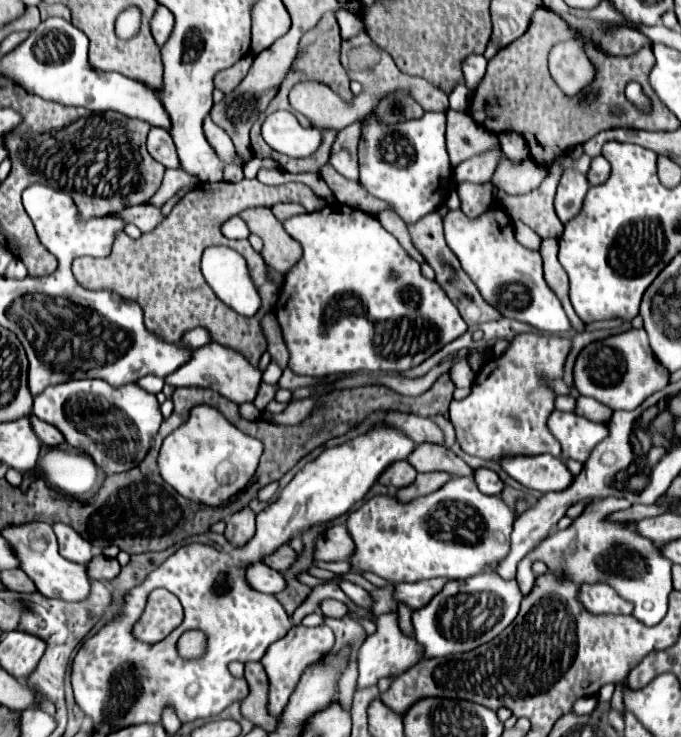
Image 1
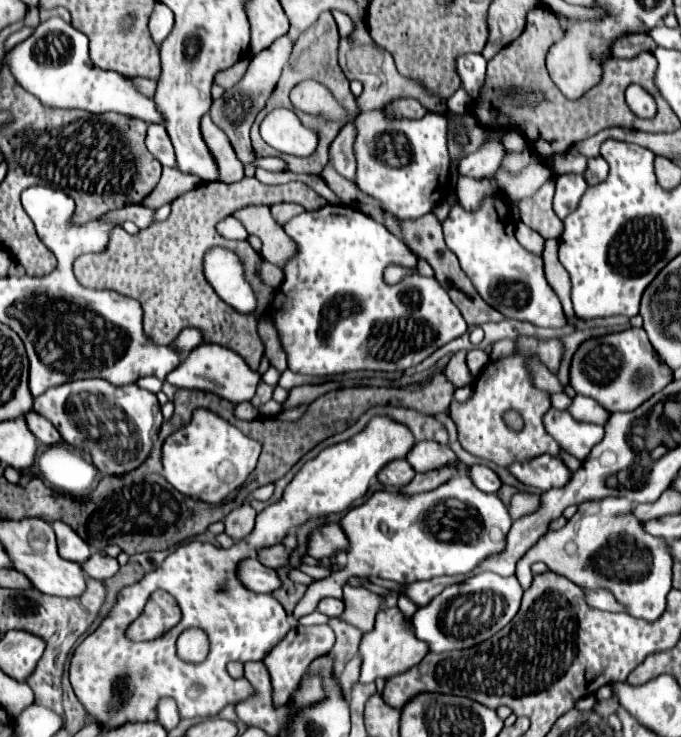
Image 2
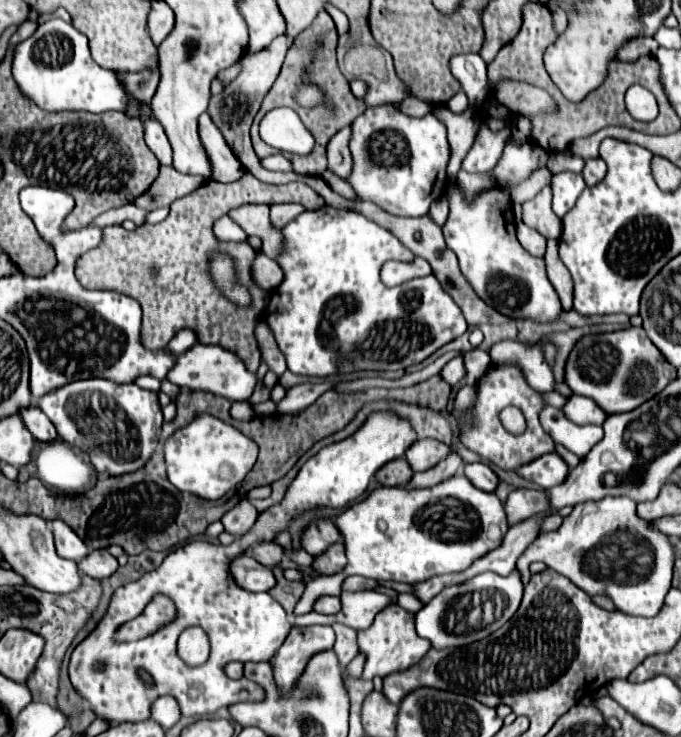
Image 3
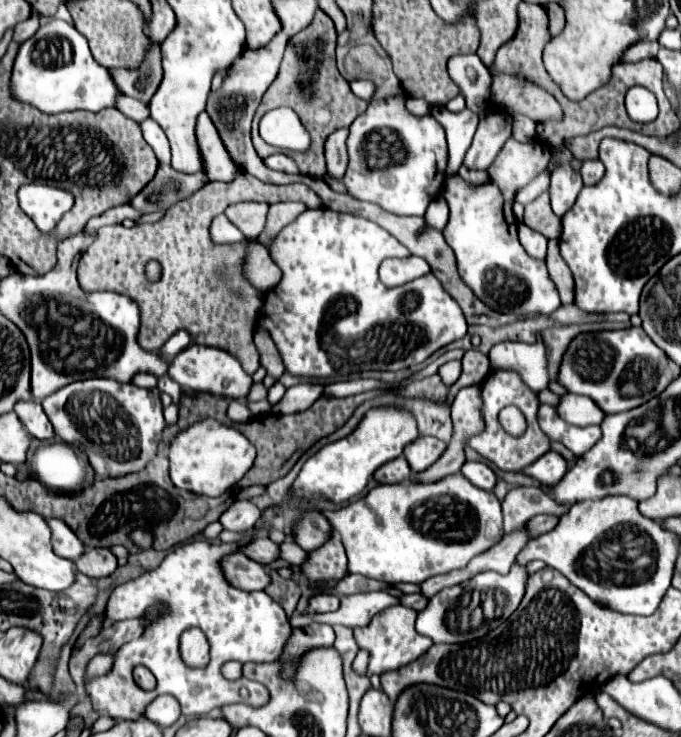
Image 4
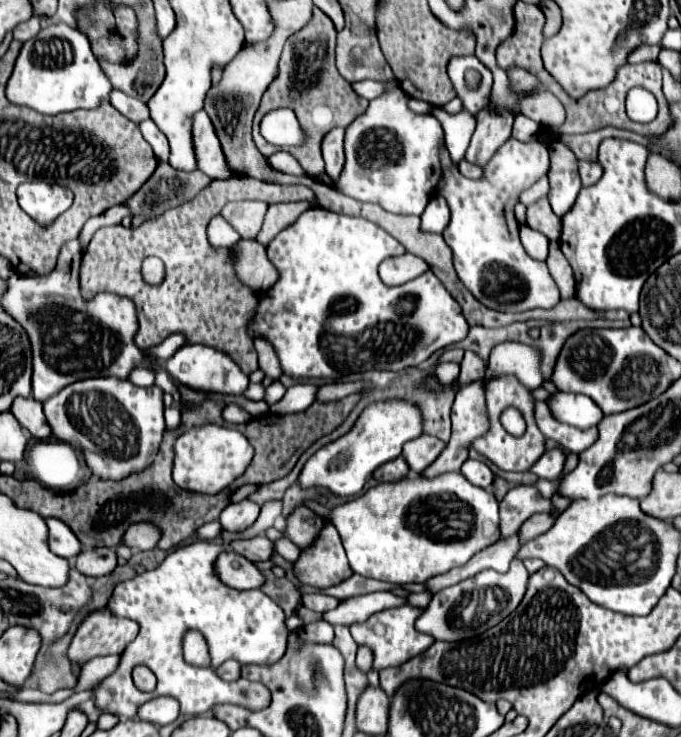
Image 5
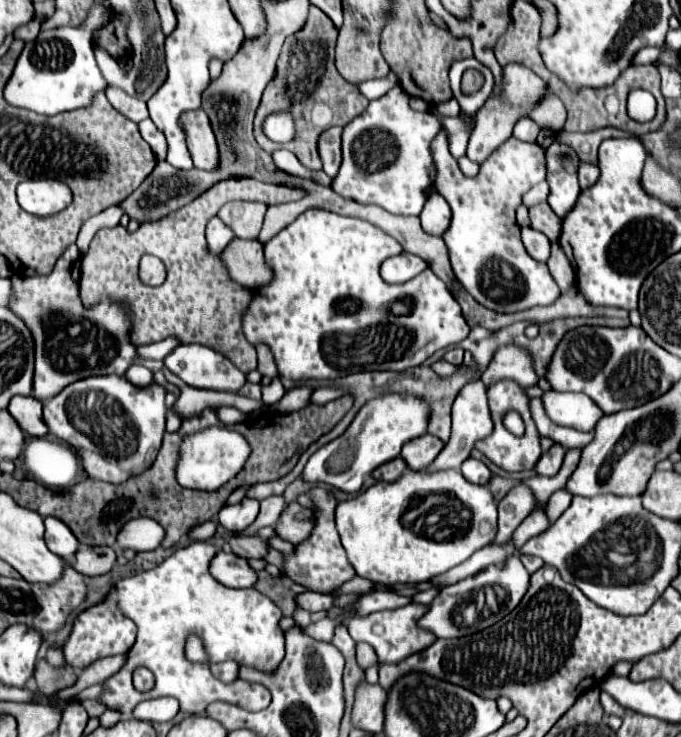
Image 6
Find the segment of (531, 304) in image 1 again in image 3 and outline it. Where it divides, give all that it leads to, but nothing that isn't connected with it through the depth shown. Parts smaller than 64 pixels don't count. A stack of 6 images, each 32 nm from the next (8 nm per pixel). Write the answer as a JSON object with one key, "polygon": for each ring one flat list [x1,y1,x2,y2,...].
{"polygon":[[508,142,498,166,492,174,496,178,494,190,478,194,476,200,466,200,458,182,448,186,450,216,444,224,444,238,450,250,458,256,460,272,470,282,474,292,494,310,512,318,530,318,530,320,556,320,562,306,556,298,556,290,548,282,544,260,530,256,520,242,516,240,510,186,526,180,534,170,544,168,548,162,548,150,540,150,532,142,514,144]]}

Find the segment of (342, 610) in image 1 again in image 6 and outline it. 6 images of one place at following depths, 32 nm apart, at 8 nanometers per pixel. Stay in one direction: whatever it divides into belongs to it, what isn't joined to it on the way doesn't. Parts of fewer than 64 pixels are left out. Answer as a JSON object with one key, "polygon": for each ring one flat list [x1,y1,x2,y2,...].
{"polygon":[[300,592,296,594,296,606,304,608,308,612,318,612,318,610,330,610,332,608,332,596,318,594,318,592]]}

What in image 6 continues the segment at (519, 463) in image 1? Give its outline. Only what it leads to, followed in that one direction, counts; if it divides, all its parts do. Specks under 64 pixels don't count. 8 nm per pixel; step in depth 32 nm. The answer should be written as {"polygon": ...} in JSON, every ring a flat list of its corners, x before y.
{"polygon":[[554,444,548,452,544,452,536,464,536,472,542,474,542,476,554,476,560,466,562,466,562,460,564,460,564,454,566,454,566,448,562,448,562,444]]}

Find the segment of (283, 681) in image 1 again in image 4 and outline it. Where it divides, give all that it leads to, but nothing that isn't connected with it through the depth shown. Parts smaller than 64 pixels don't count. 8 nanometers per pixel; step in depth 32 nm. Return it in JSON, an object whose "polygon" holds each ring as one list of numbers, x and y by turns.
{"polygon":[[308,624,306,628,296,628,292,630,288,642,286,642,286,648,284,648,284,654,282,654,282,660,286,660,284,664,284,678,292,676,294,668,292,664,298,662,298,658,310,650,310,648,318,648,318,646,332,646,334,644,334,630,332,626,328,624]]}

